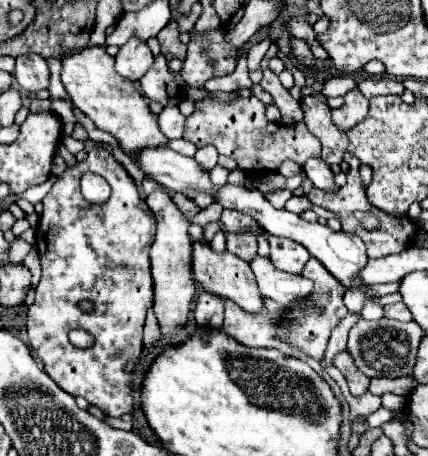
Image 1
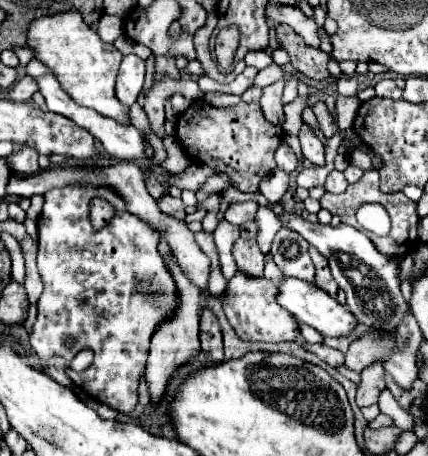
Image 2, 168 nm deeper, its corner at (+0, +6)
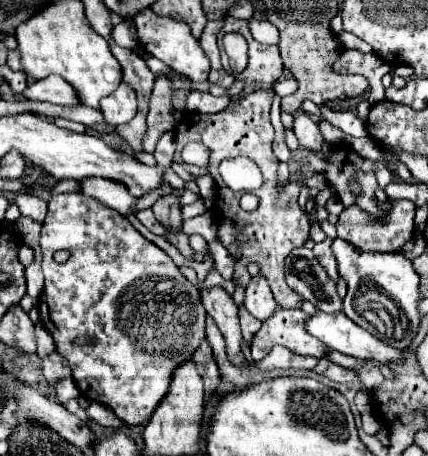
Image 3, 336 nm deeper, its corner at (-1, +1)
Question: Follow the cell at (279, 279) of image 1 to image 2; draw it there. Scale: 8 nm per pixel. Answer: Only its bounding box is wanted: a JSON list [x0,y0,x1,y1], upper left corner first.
[278,279,358,337]

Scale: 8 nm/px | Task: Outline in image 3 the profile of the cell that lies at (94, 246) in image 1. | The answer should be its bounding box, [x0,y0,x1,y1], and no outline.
[39,192,207,426]

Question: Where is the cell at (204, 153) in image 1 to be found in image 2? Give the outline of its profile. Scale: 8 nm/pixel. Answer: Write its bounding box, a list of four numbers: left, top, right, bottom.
[196,173,230,209]

